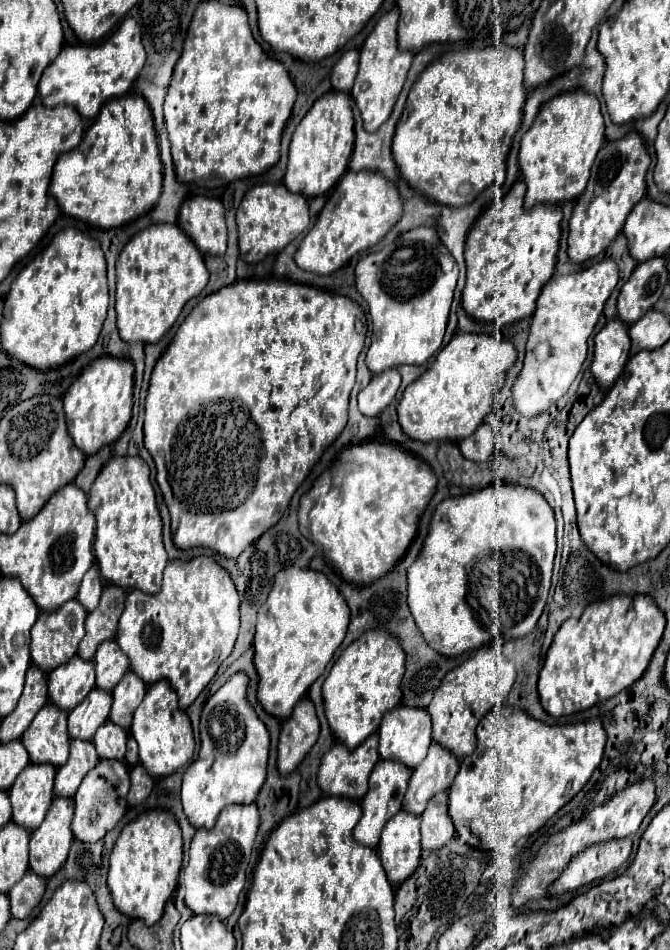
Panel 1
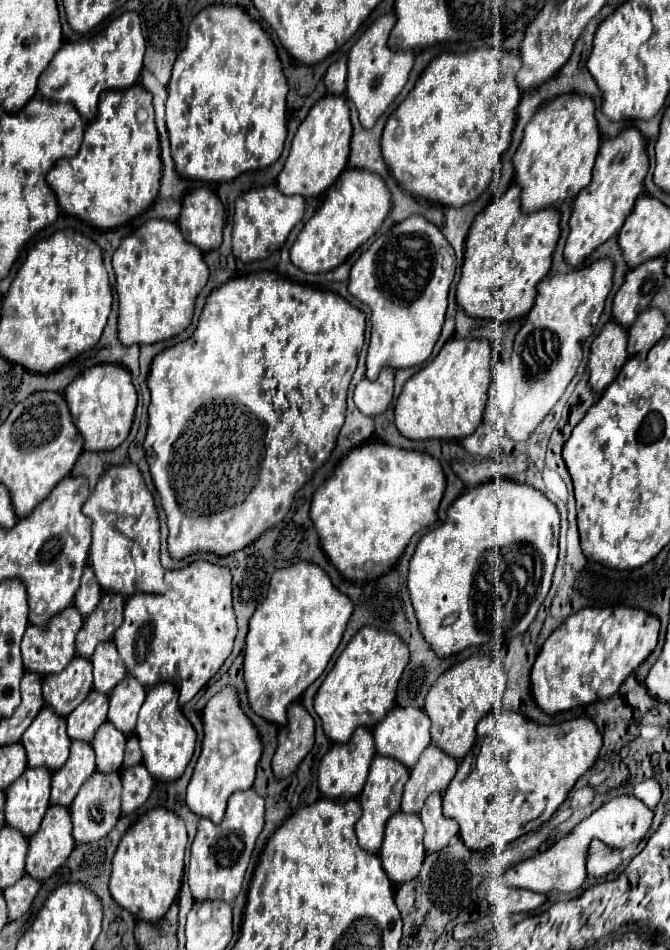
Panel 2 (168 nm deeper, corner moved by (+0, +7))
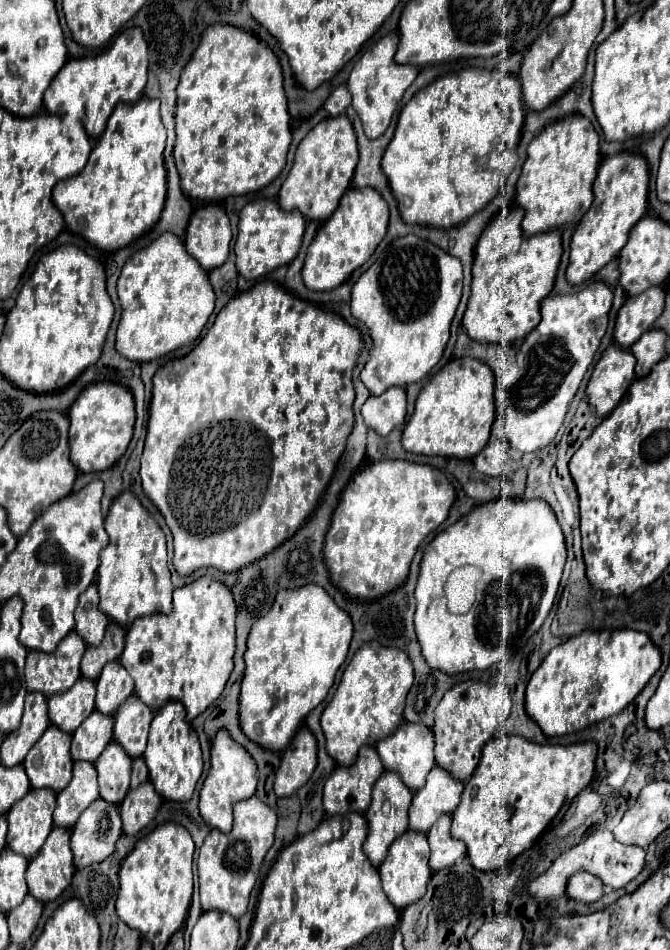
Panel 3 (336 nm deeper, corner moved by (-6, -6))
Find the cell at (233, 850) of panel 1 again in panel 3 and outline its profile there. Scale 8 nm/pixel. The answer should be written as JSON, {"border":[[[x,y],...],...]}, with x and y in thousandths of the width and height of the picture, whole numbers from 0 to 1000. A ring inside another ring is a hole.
{"border":[[[385,839],[352,845],[349,871],[343,877],[316,873],[296,900],[296,925],[299,925],[299,953],[301,959],[334,959],[346,965],[361,965],[370,955],[373,938],[385,925],[394,900],[409,887],[412,856]]]}

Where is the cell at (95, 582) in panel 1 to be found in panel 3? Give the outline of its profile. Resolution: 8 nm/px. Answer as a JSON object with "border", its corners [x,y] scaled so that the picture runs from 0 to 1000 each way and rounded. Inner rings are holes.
{"border":[[[140,614],[119,626],[110,649],[113,649],[110,664],[125,673],[125,677],[146,679],[155,671],[161,649],[146,641],[146,620]]]}

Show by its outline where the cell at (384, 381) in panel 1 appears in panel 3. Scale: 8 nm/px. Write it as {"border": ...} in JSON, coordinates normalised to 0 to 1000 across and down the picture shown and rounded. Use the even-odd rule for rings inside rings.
{"border":[[[582,407],[564,418],[549,418],[540,426],[543,445],[564,458],[579,458],[606,439],[606,412]]]}

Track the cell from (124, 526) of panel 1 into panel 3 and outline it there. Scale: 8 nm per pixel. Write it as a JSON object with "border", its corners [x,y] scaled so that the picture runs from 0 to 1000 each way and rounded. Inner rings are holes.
{"border":[[[185,517],[167,529],[155,555],[164,572],[149,582],[149,643],[188,662],[209,649],[227,645],[254,645],[260,618],[254,614],[254,601],[248,595],[248,565],[230,544],[212,534],[200,519]]]}

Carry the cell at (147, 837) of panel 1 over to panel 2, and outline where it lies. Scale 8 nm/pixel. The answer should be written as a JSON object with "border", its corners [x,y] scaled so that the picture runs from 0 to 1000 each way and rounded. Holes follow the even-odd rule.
{"border":[[[248,851],[221,853],[182,880],[167,903],[164,941],[173,947],[173,952],[191,958],[206,968],[239,968],[251,960],[254,952],[263,947],[263,941],[269,937],[278,886],[278,869],[260,855]]]}

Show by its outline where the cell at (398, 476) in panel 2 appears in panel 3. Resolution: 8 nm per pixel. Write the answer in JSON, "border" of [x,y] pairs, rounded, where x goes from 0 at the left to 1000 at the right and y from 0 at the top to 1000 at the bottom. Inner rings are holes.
{"border":[[[606,483],[549,487],[513,515],[487,561],[484,591],[496,614],[531,631],[564,631],[567,626],[585,624],[588,620],[603,616],[624,574],[639,561],[645,561],[657,551],[666,548],[669,538],[678,529],[678,521],[678,513],[666,504],[666,500],[645,489],[612,487]]]}

